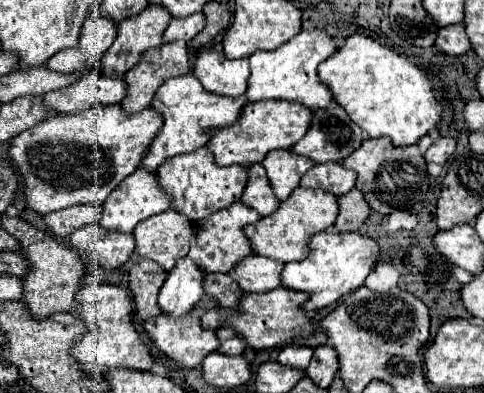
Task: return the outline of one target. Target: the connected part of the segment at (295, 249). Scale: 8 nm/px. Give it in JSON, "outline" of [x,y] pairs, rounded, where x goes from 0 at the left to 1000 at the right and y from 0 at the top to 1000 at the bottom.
{"outline":[[[614,476],[601,491],[601,501],[593,511],[585,511],[564,547],[543,552],[535,567],[510,573],[506,598],[514,598],[514,613],[527,634],[527,644],[539,654],[572,659],[585,669],[622,664],[630,649],[638,649],[638,608],[647,598],[671,588],[676,578],[684,578],[696,557],[696,537],[700,537],[700,527],[696,527],[692,496],[680,496],[663,481]]]}

